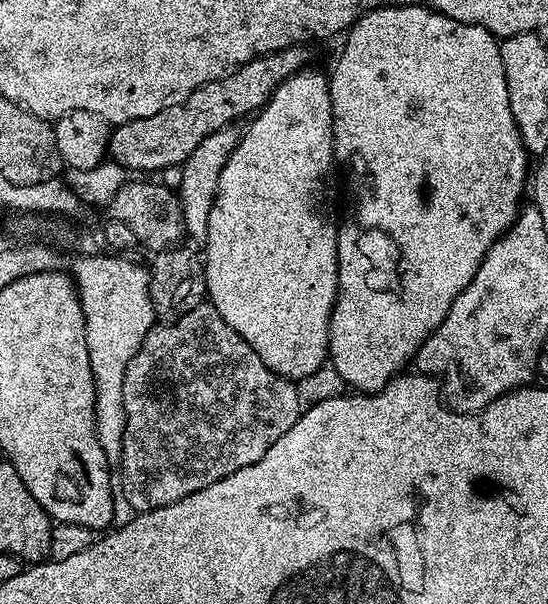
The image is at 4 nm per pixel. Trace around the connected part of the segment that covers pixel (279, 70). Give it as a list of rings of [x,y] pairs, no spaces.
[[[308,44],[292,45],[286,49],[280,49],[274,53],[256,57],[245,65],[238,65],[236,69],[226,72],[224,77],[208,81],[206,85],[199,86],[195,91],[191,91],[191,95],[187,95],[179,103],[175,103],[155,115],[147,115],[143,119],[135,119],[134,121],[124,121],[122,125],[116,126],[110,132],[108,156],[127,171],[138,169],[141,172],[138,174],[141,175],[153,175],[156,169],[169,169],[172,165],[174,167],[184,165],[185,160],[191,155],[191,151],[195,151],[195,147],[199,147],[199,143],[203,143],[203,139],[207,139],[207,135],[232,126],[234,123],[237,123],[233,121],[239,120],[240,117],[246,116],[245,118],[248,118],[250,114],[265,104],[271,94],[291,74],[306,68],[312,62],[309,60],[313,57],[313,53],[309,49],[312,48]]]

